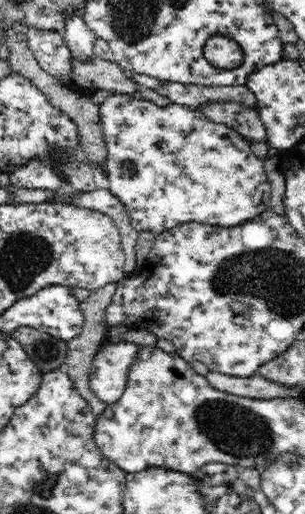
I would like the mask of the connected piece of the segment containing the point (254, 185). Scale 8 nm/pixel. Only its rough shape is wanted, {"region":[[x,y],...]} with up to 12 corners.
{"region":[[179,103],[99,104],[131,229],[272,209],[244,137]]}

